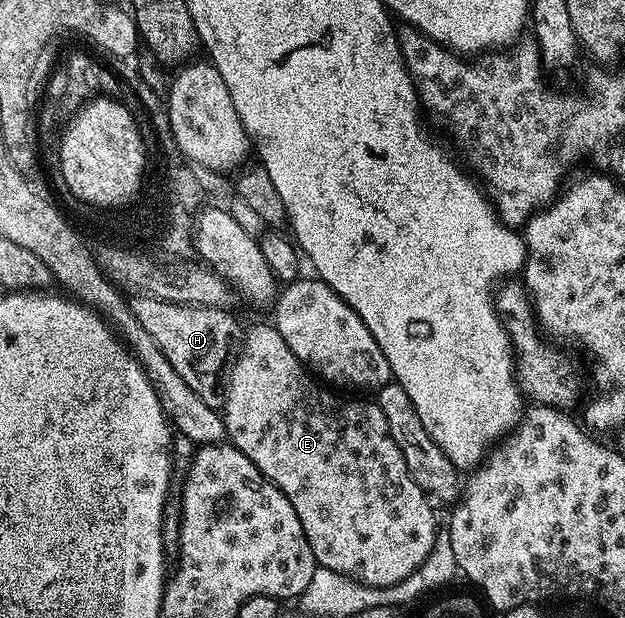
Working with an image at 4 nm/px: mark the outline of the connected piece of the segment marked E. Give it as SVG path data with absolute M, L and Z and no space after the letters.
M275 324L254 326L249 333L247 330L243 334L239 354L231 366L230 376L226 381L226 392L223 394L223 397L225 396L224 409L222 405L224 432L227 440L240 449L242 455L246 455L246 459L250 459L250 463L254 463L254 467L258 467L258 471L262 471L262 475L266 479L270 479L270 483L274 483L274 487L278 487L278 491L282 491L282 495L286 495L286 499L290 499L290 507L294 507L294 511L298 515L298 523L302 523L302 531L310 543L310 551L314 551L314 559L319 568L338 571L342 575L362 582L363 585L375 585L378 589L387 589L388 586L396 585L402 579L410 576L424 562L426 555L430 555L438 532L436 517L432 514L435 513L434 507L426 499L422 487L418 487L418 483L414 483L414 479L406 467L406 459L402 455L398 443L394 443L394 439L390 435L390 427L386 423L386 415L380 404L375 400L351 401L348 397L339 397L338 394L331 393L331 388L323 389L319 384L324 386L309 372L303 362L291 353L286 345L286 340L282 339Z

